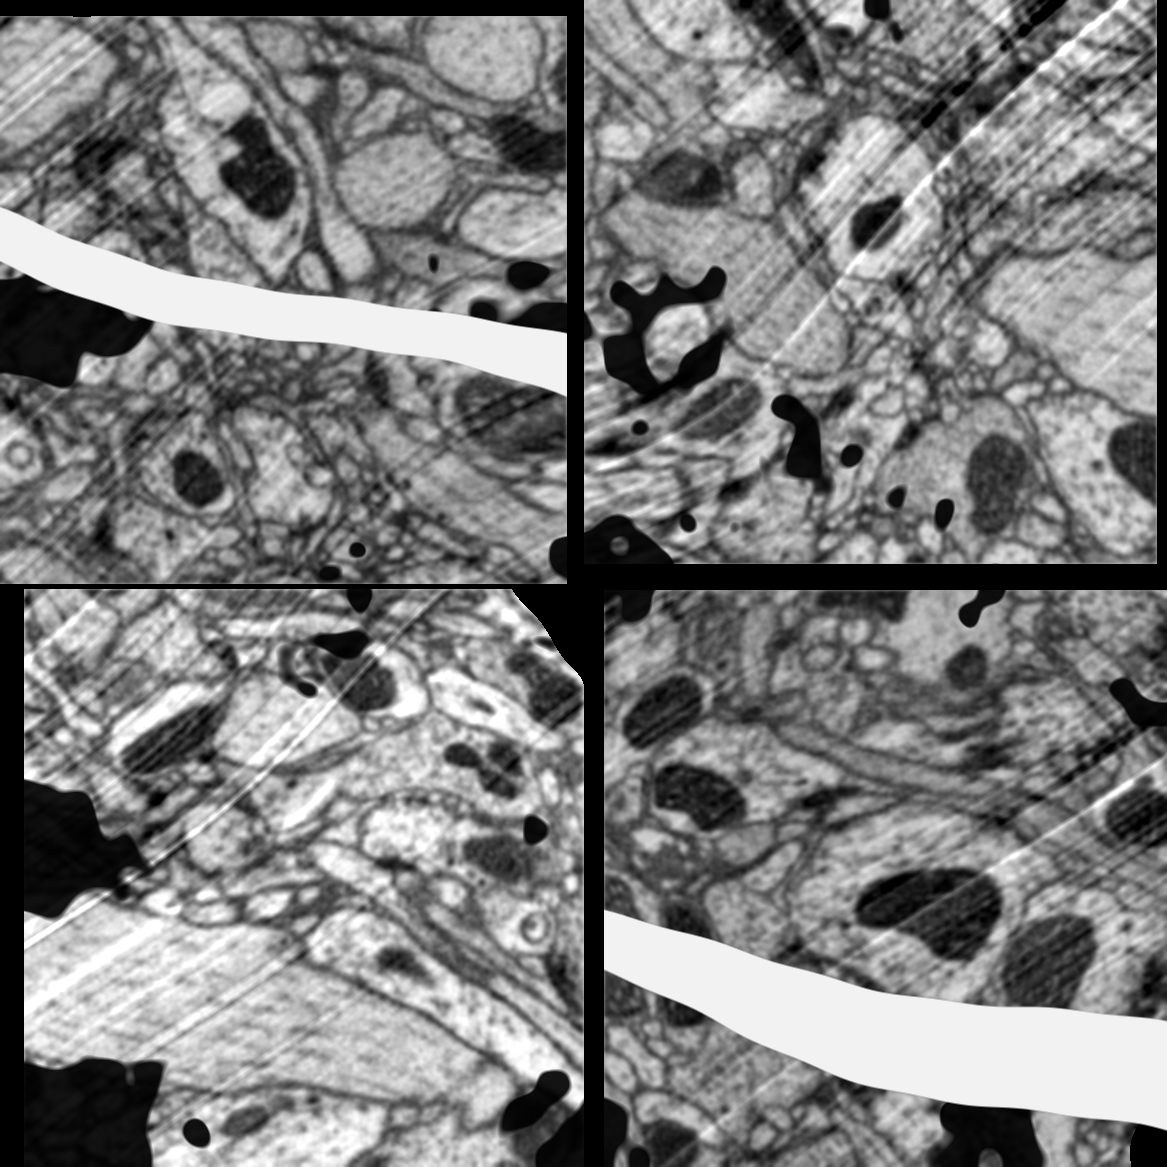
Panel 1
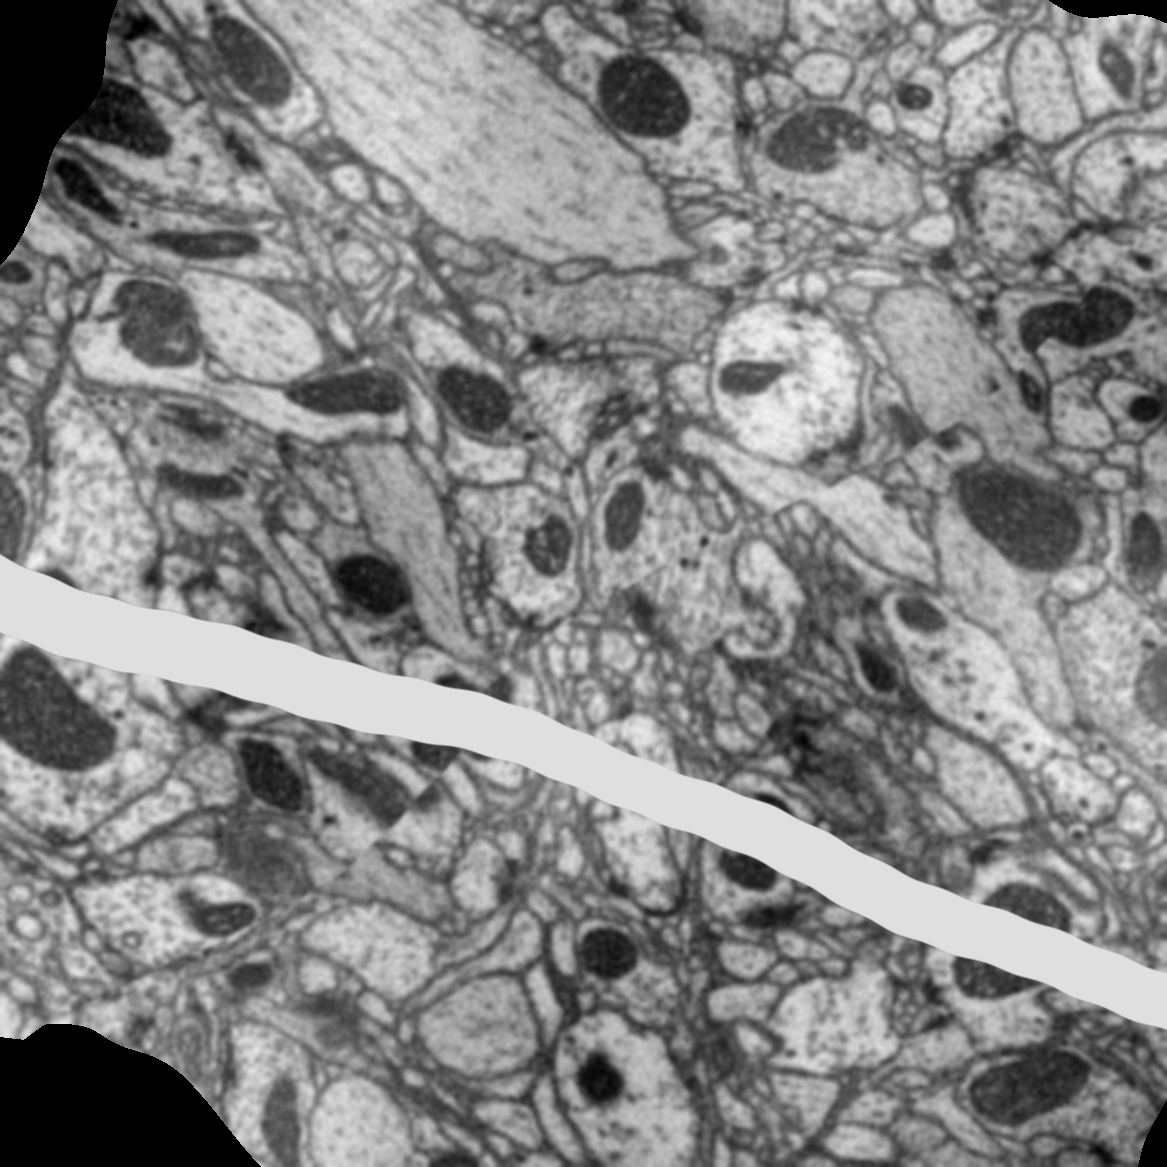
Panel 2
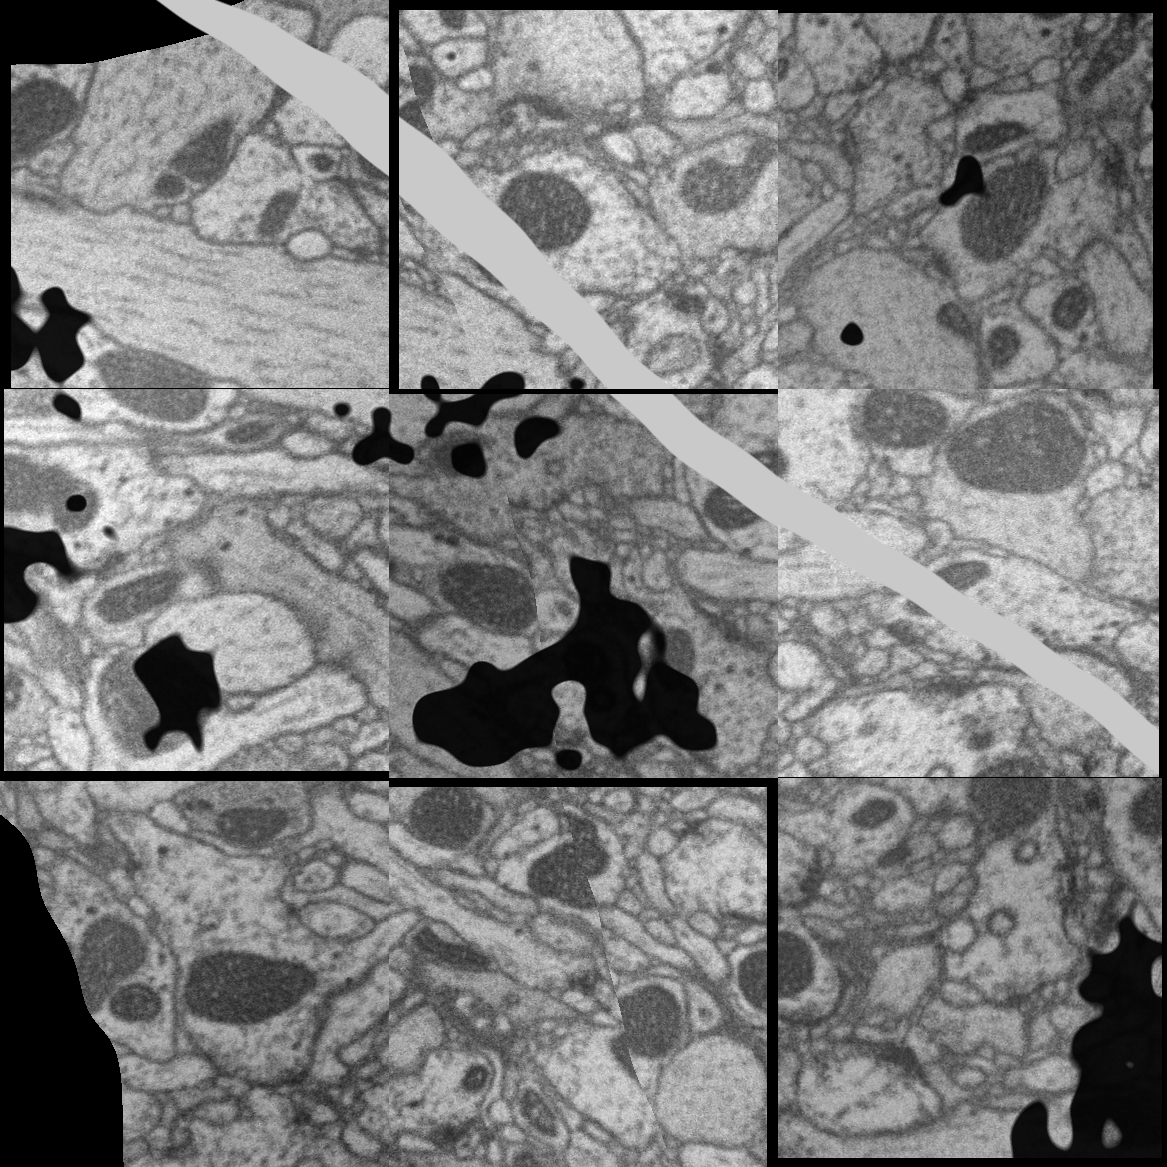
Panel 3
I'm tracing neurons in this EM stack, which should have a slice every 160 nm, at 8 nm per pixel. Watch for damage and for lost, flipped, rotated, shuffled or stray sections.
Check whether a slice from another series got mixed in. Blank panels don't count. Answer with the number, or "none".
none

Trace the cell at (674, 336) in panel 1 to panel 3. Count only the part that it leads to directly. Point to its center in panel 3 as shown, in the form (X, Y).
(1009, 348)

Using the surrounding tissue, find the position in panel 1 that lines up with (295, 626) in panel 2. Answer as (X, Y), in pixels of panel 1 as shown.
(715, 1080)

